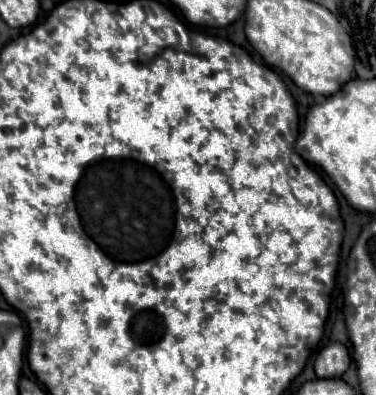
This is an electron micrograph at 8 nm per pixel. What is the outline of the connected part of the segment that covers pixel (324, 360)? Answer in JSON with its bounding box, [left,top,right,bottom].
[314,343,350,379]

